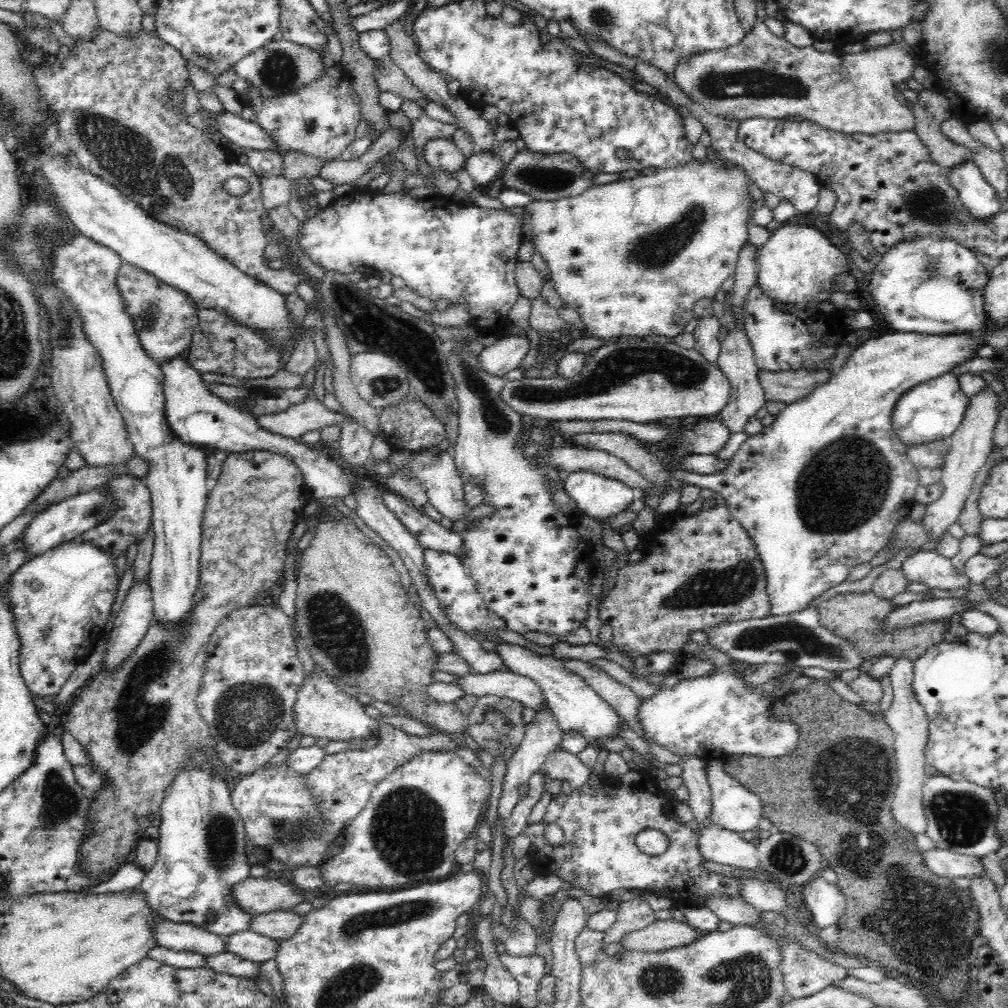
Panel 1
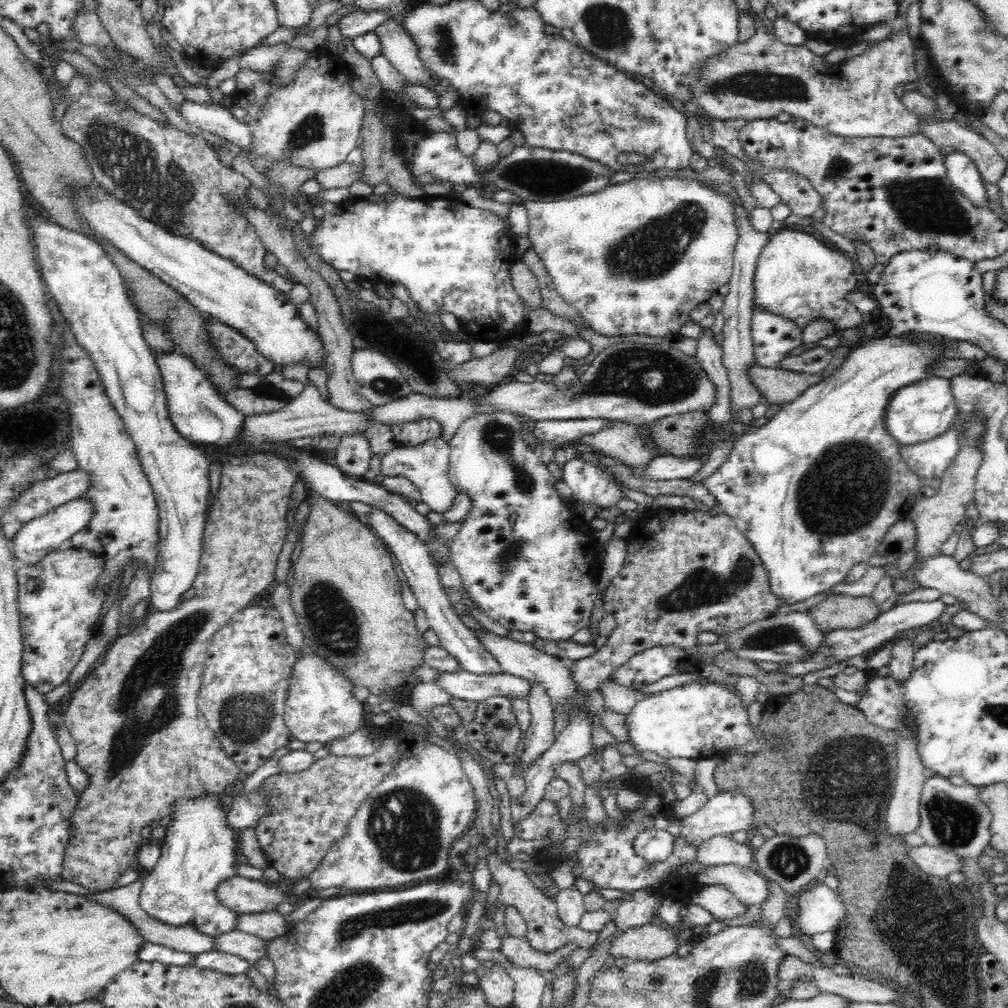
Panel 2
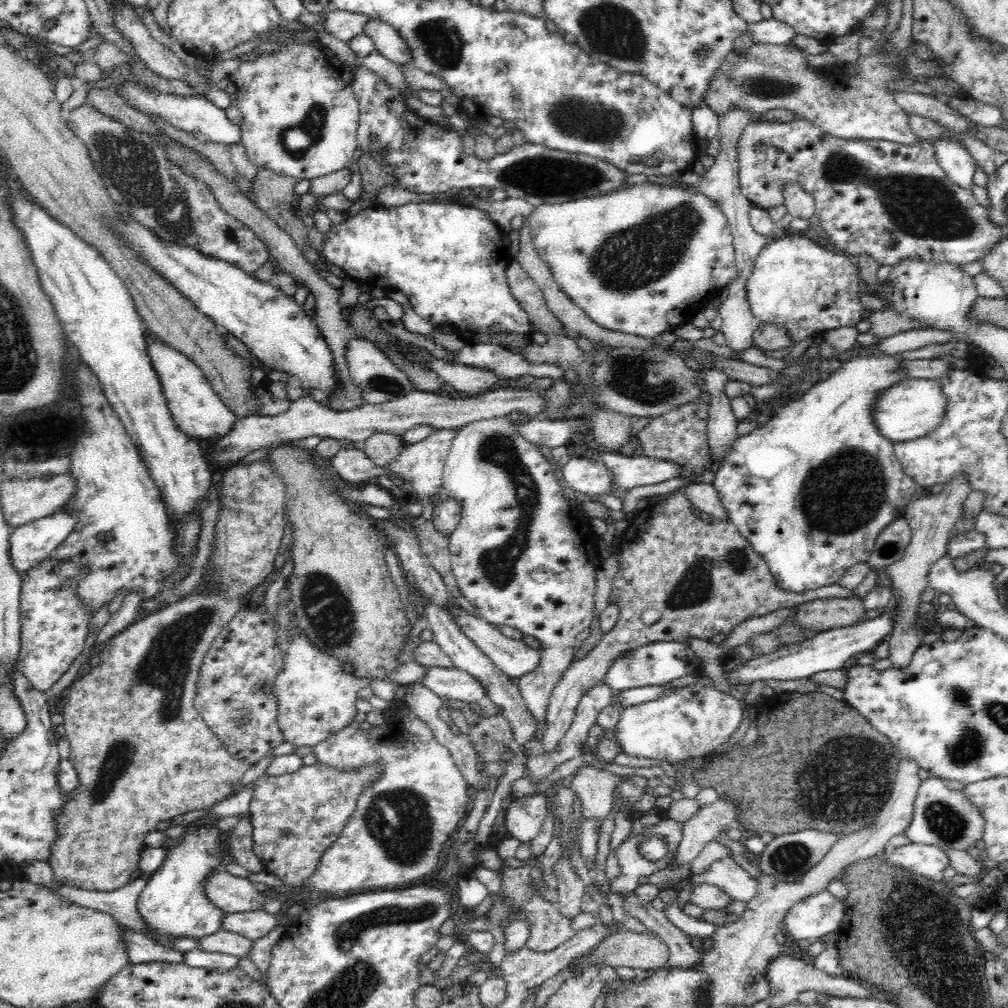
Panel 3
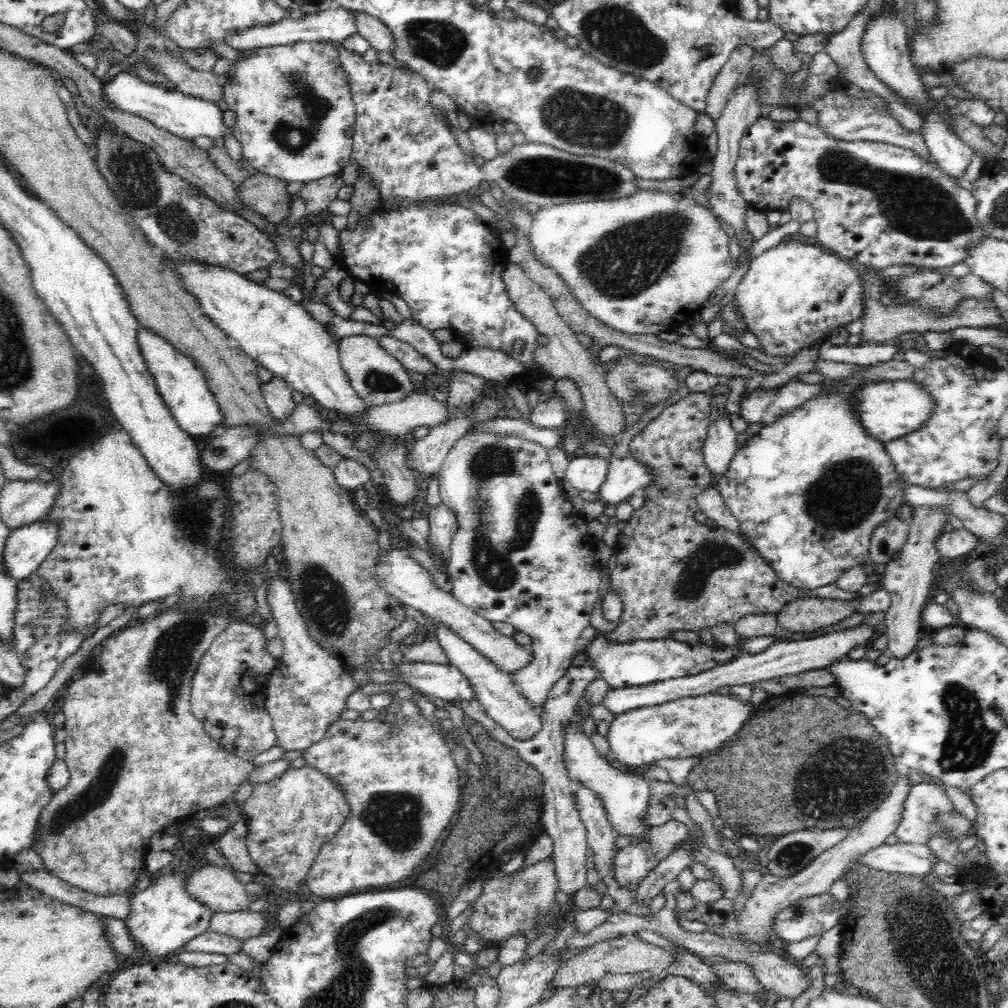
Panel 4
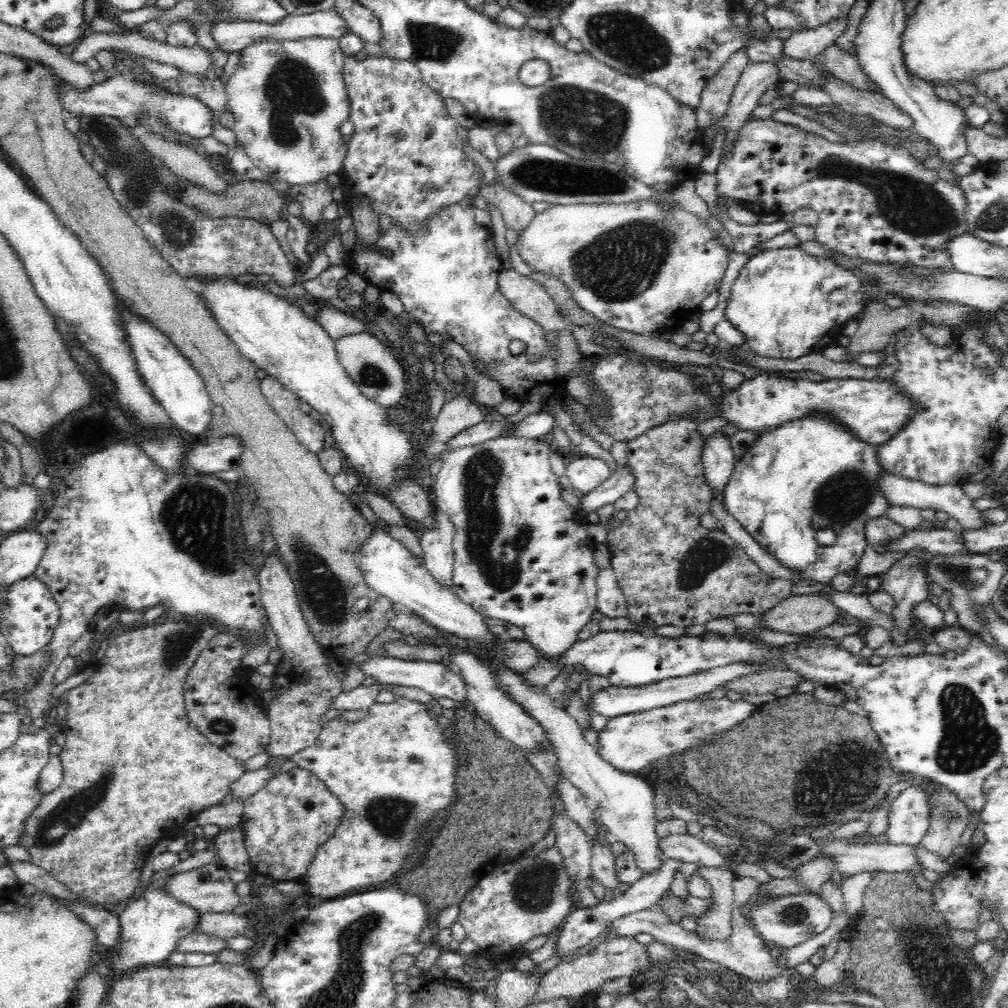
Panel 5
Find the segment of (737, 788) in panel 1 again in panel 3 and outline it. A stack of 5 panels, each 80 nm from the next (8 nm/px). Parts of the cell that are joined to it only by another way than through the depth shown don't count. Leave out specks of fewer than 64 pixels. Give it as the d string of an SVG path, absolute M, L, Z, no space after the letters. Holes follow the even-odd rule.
M720 798L714 803L700 808L697 813L683 822L681 843L665 868L690 866L697 854L700 854L706 844L713 841L720 830L723 828L728 830L737 826L737 822L734 820L736 820L738 810L739 808L734 803Z

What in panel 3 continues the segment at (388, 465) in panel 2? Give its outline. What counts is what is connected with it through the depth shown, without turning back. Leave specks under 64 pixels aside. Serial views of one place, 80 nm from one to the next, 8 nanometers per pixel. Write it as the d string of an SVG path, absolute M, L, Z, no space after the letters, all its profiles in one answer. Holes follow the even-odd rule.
M435 429L430 436L420 442L407 445L400 456L392 462L391 470L401 474L409 487L423 500L430 498L432 494L442 494L442 470L445 466L452 441L460 429ZM340 449L332 460L332 467L338 478L344 483L357 485L358 483L373 482L376 477L384 474L384 467L376 466L365 452L350 449Z

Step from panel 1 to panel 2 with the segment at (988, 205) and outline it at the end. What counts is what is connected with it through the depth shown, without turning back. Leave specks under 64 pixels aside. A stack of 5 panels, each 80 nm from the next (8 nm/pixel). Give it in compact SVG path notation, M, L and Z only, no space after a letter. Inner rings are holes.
M948 149L943 155L947 177L952 185L964 193L976 206L985 206L986 188L979 168L972 159L956 149Z

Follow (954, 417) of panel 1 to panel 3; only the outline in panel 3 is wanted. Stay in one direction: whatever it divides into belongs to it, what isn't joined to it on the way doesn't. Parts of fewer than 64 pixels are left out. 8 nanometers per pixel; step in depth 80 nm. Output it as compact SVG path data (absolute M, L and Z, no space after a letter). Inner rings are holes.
M903 378L877 394L873 422L877 432L893 444L912 441L933 432L944 419L946 400L935 380Z

